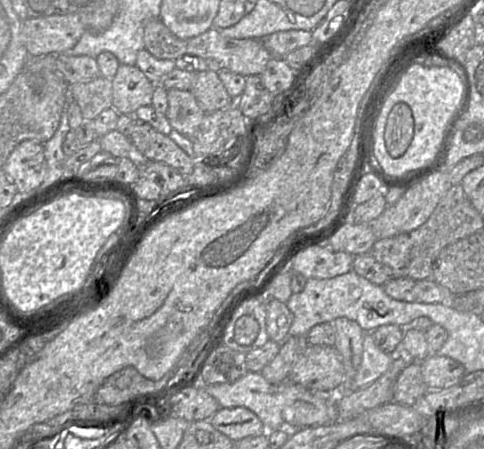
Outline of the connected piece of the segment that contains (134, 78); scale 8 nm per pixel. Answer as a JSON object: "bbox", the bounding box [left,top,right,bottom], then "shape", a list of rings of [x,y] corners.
{"bbox":[112,65,155,115],"shape":[[[119,65],[112,79],[113,108],[119,114],[135,115],[141,106],[151,105],[155,85],[136,65]]]}

